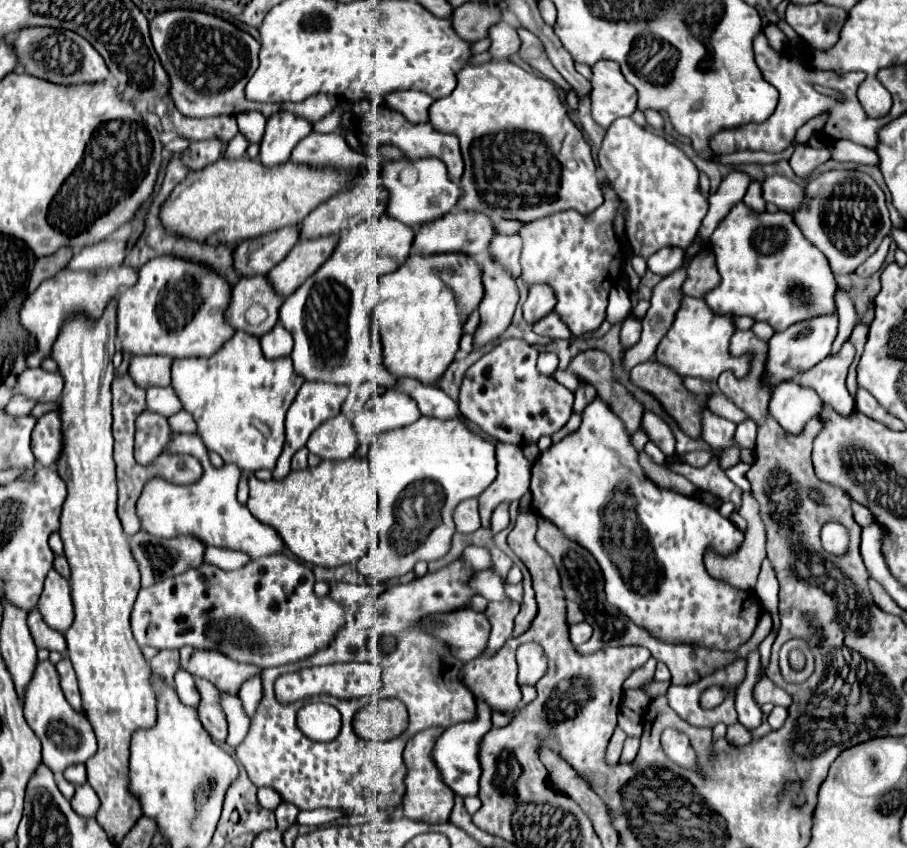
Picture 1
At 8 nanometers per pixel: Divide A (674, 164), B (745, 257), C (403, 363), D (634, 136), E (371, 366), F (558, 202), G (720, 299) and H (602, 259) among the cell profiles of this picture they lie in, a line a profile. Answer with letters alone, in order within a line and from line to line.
A D
B G
C
E
F
H

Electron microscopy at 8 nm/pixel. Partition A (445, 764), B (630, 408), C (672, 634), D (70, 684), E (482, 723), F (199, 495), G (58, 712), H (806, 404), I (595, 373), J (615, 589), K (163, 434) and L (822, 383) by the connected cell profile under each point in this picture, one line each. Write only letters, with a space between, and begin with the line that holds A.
A E
B I
C J
D
F
G
H
K
L

